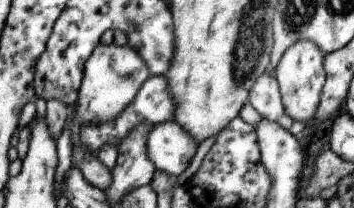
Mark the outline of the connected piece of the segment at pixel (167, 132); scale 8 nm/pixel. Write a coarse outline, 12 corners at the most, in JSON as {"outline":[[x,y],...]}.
{"outline":[[178,123],[155,124],[146,156],[156,170],[183,173],[197,143]]}

